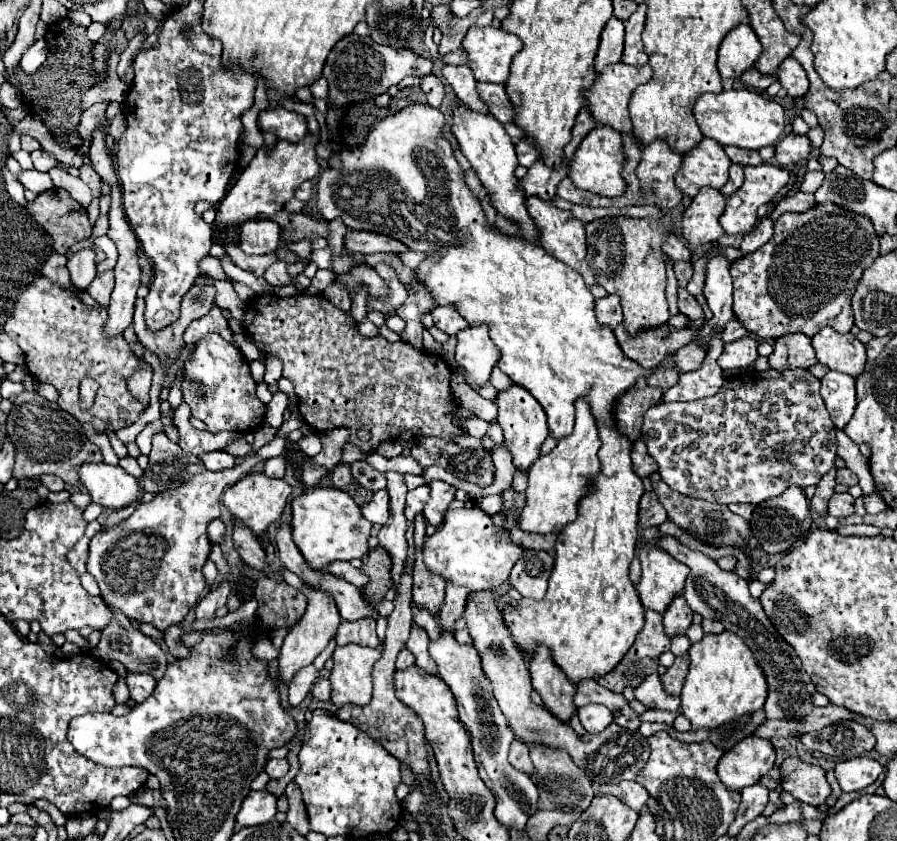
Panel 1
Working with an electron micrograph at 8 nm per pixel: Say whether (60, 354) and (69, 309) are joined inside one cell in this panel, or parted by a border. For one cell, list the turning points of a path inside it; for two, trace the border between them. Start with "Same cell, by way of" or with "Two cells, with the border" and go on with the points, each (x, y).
Same cell, by way of (68, 332)

